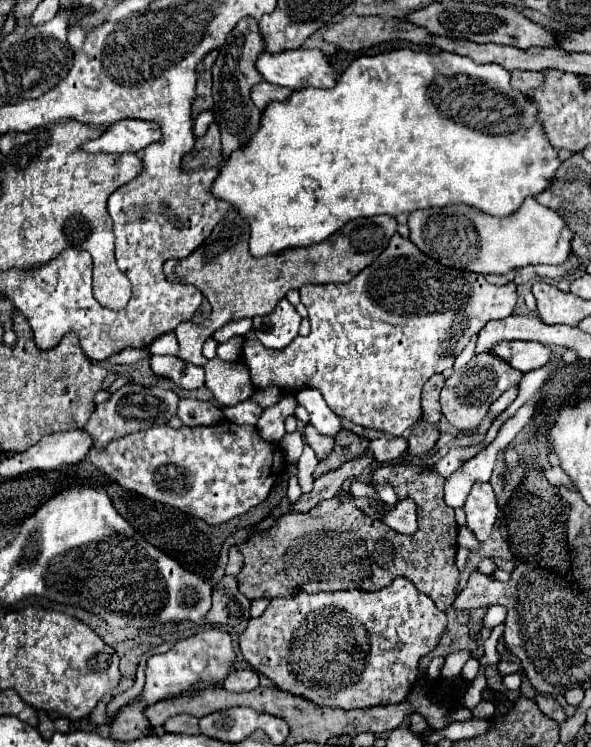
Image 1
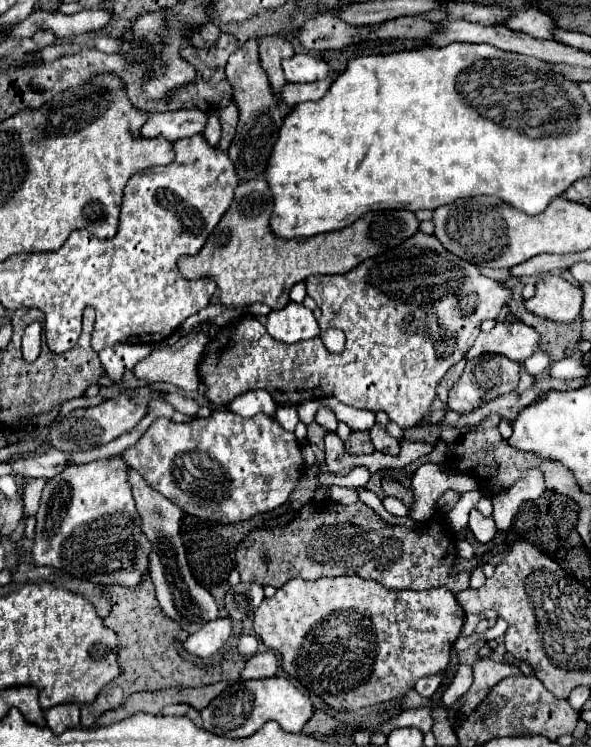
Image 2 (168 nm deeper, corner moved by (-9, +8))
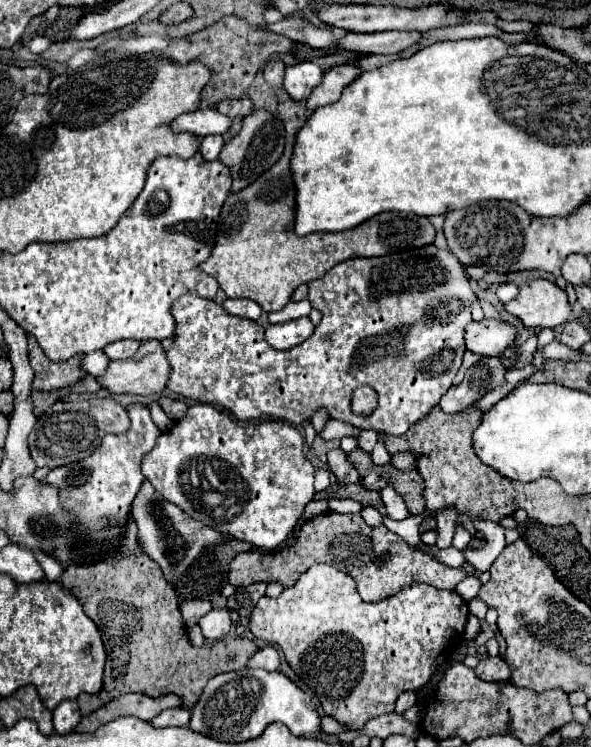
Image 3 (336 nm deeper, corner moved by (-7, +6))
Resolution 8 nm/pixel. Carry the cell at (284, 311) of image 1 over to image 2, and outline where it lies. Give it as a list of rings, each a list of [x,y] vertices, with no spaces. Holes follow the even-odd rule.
[[[293,301],[267,315],[267,331],[281,343],[297,343],[321,333],[311,309]]]

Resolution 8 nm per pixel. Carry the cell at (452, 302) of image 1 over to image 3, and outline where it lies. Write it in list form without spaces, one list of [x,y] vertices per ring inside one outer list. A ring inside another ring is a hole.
[[[427,245],[385,257],[347,259],[327,271],[321,279],[309,281],[307,285],[309,301],[323,313],[323,319],[307,341],[287,351],[275,351],[269,347],[259,323],[241,321],[239,317],[225,313],[225,309],[215,301],[193,295],[183,295],[173,301],[171,313],[177,327],[173,345],[167,351],[171,365],[167,389],[199,403],[221,405],[239,421],[271,417],[291,425],[301,425],[323,407],[331,413],[331,419],[339,419],[353,427],[383,431],[387,419],[389,433],[407,433],[413,423],[421,421],[429,409],[439,403],[439,399],[453,385],[453,379],[461,367],[465,353],[463,329],[471,321],[471,303],[477,299],[469,287],[463,265],[449,249]],[[359,385],[371,385],[379,395],[379,407],[365,419],[351,413],[351,393]]]

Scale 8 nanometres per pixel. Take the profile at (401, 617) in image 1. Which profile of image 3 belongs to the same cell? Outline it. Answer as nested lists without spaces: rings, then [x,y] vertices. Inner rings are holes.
[[[319,563],[305,571],[295,585],[283,589],[277,599],[261,597],[249,617],[249,629],[255,639],[277,645],[285,653],[291,669],[319,697],[323,711],[353,731],[361,729],[373,717],[393,713],[401,693],[417,691],[431,679],[435,669],[443,665],[455,645],[461,643],[467,615],[469,607],[461,595],[425,583],[409,585],[379,603],[365,603],[357,593],[355,581],[347,573],[333,565]]]

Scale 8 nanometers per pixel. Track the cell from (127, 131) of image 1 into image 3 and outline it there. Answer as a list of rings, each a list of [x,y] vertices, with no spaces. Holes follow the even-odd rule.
[[[197,109],[193,113],[185,113],[173,121],[175,131],[193,131],[199,137],[207,135],[225,135],[231,129],[231,119],[221,115],[217,109]]]

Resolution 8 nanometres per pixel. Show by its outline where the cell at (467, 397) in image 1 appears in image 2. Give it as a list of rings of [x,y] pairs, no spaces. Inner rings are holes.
[[[487,353],[487,355],[479,355],[475,359],[469,359],[463,375],[449,389],[449,401],[447,401],[449,409],[453,409],[455,413],[471,413],[477,407],[481,407],[483,403],[497,399],[499,395],[513,393],[519,383],[519,369],[521,369],[519,363],[515,363],[503,355],[497,355],[497,353]]]

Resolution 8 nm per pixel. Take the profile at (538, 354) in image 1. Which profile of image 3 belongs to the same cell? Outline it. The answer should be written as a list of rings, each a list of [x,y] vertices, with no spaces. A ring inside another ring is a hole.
[[[483,319],[479,323],[471,321],[465,327],[465,345],[473,353],[499,357],[505,349],[513,347],[515,333],[515,327],[501,319]]]

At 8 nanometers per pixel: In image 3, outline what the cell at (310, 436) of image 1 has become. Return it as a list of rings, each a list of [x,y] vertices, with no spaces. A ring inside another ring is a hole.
[[[333,449],[327,453],[327,465],[329,471],[337,477],[339,485],[349,485],[359,481],[357,469],[353,469],[353,465],[347,461],[347,455],[341,449]]]

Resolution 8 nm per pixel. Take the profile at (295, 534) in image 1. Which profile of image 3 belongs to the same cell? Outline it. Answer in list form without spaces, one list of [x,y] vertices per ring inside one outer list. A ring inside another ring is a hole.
[[[325,513],[321,517],[313,517],[313,521],[307,521],[301,527],[293,545],[281,547],[277,551],[243,551],[235,555],[229,563],[227,579],[233,587],[251,585],[259,581],[277,581],[283,587],[289,587],[295,585],[299,575],[315,563],[329,563],[351,575],[357,583],[361,599],[369,603],[387,599],[399,593],[403,587],[415,583],[427,583],[437,589],[455,589],[455,585],[467,577],[463,569],[447,567],[427,553],[413,551],[399,535],[391,533],[385,525],[371,527],[363,521],[361,515]]]

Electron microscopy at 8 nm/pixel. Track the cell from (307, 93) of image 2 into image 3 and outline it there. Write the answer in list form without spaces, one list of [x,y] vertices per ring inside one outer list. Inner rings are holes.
[[[339,65],[339,67],[333,67],[331,71],[325,73],[321,85],[317,89],[313,89],[309,101],[307,101],[307,109],[313,113],[315,109],[323,107],[323,105],[329,105],[329,103],[335,103],[343,89],[355,81],[357,77],[361,75],[361,69],[357,69],[355,65]]]

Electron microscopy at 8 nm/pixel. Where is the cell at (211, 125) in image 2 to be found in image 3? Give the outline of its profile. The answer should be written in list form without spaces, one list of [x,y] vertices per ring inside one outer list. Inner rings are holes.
[[[209,135],[209,137],[205,137],[203,141],[201,141],[201,155],[203,155],[203,159],[207,159],[207,161],[215,161],[217,157],[219,157],[219,153],[221,153],[221,149],[223,149],[223,137],[221,135]]]

